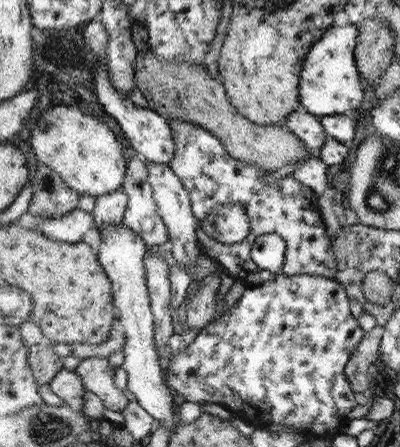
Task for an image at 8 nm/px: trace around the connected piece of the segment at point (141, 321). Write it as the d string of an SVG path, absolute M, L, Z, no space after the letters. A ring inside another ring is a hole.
M125 222L106 225L101 231L102 243L99 259L111 275L115 293L115 305L118 318L123 324L127 336L122 367L128 372L128 388L138 402L158 421L158 428L170 427L177 431L180 424L178 414L180 399L167 383L166 364L162 360L157 346L156 315L153 310L146 257L150 245L131 226Z

